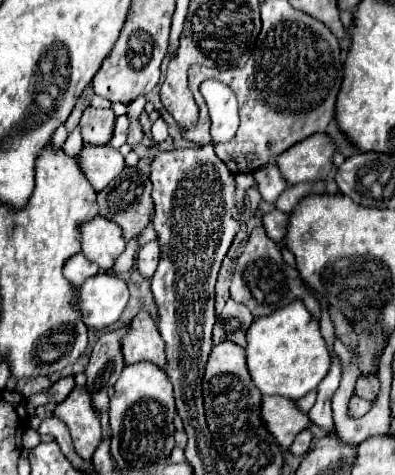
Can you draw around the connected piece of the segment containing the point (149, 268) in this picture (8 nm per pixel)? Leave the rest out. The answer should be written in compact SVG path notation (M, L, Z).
M150 241L144 247L140 247L138 263L136 263L140 275L150 279L154 275L156 267L158 267L158 259L160 259L160 245L158 245L158 241Z

